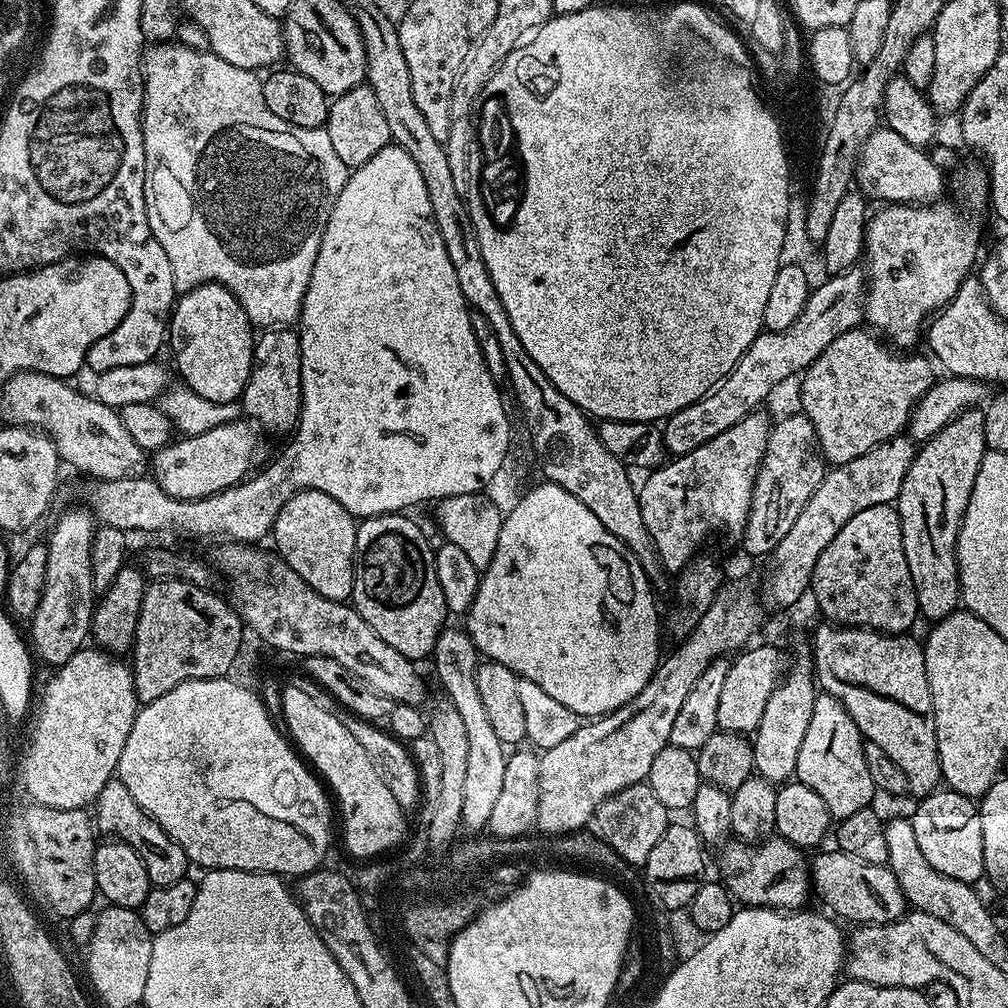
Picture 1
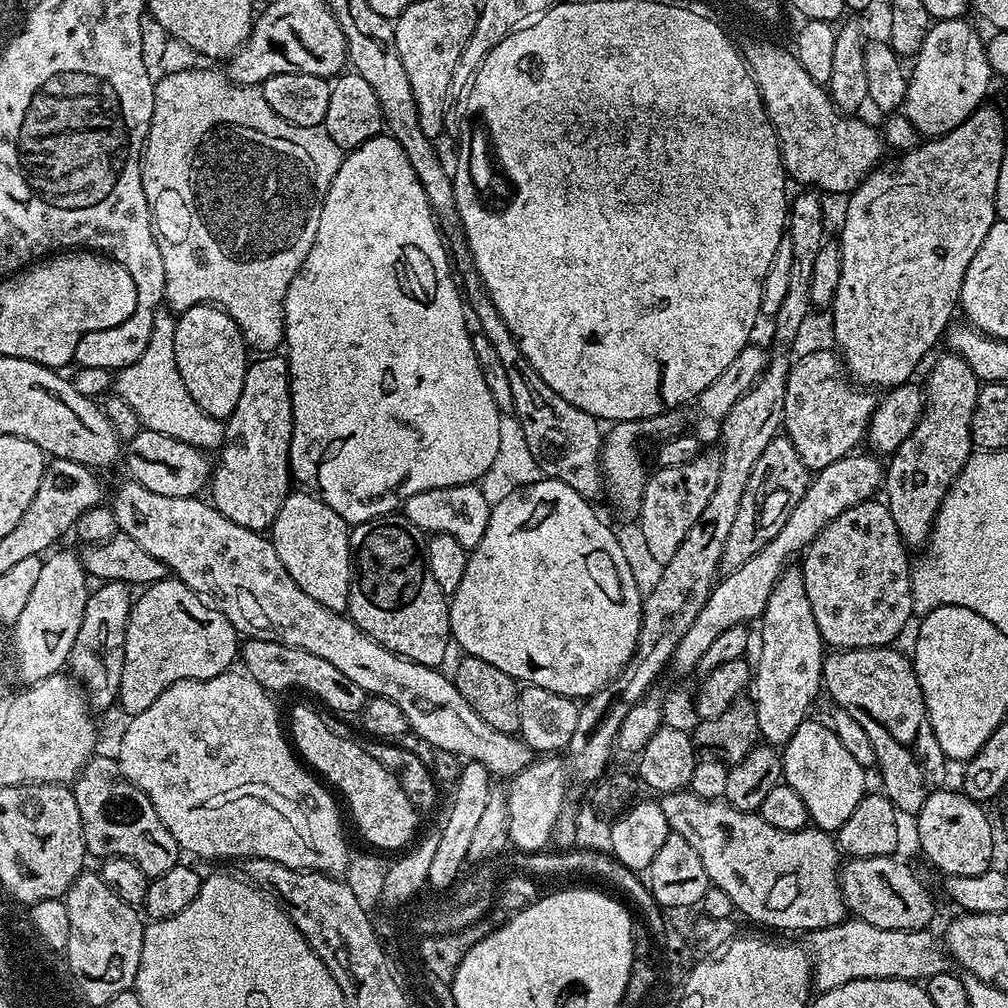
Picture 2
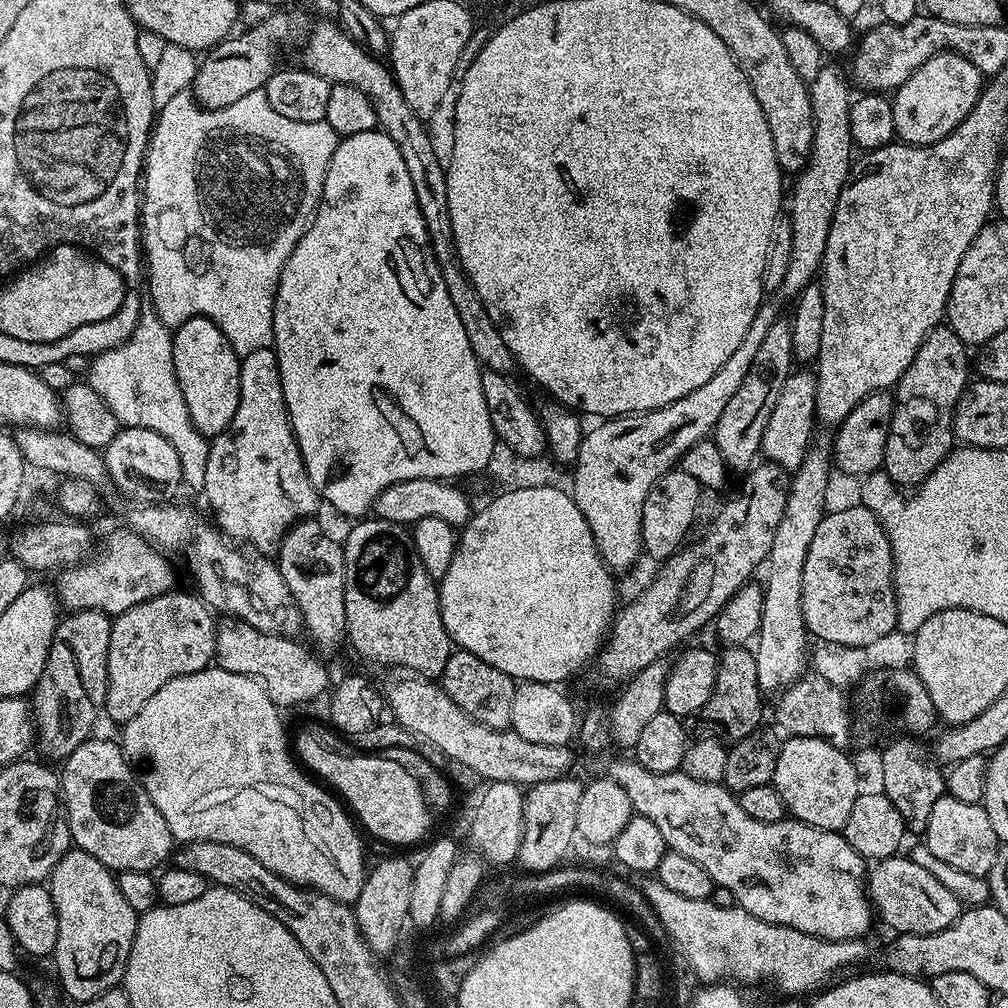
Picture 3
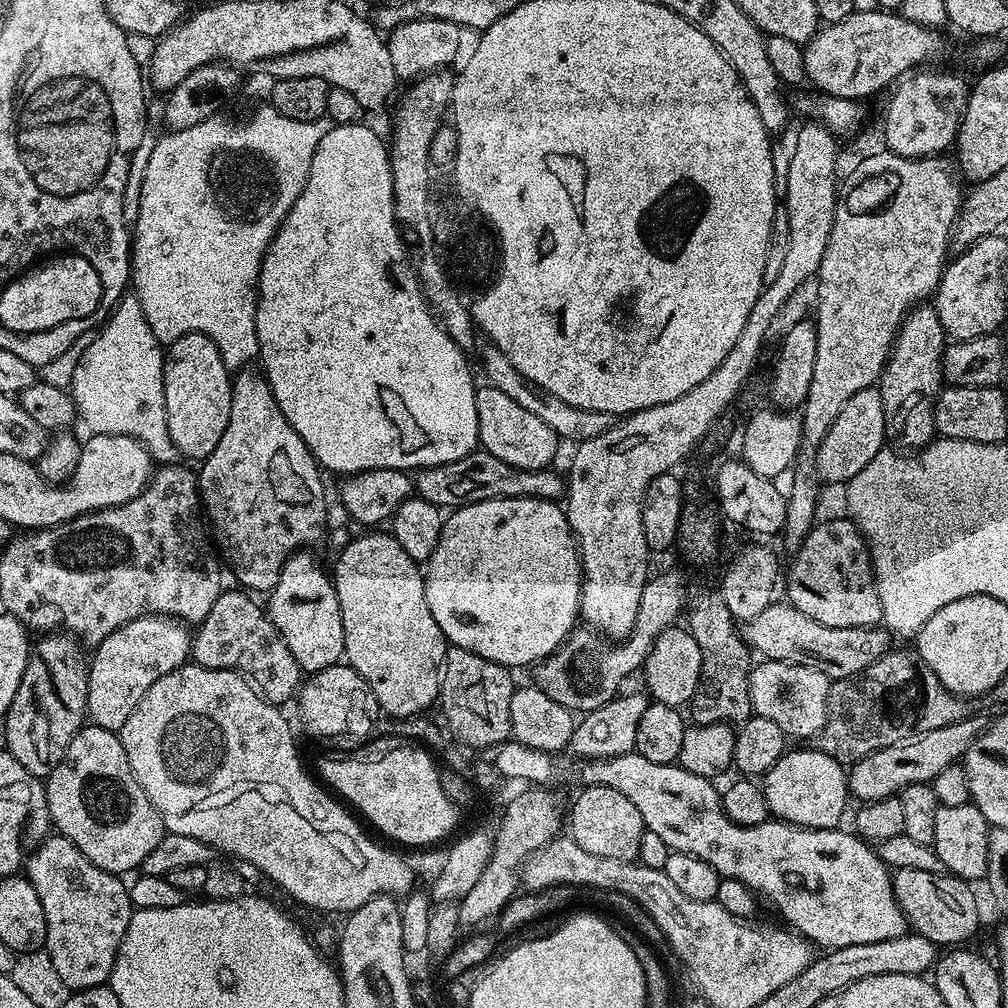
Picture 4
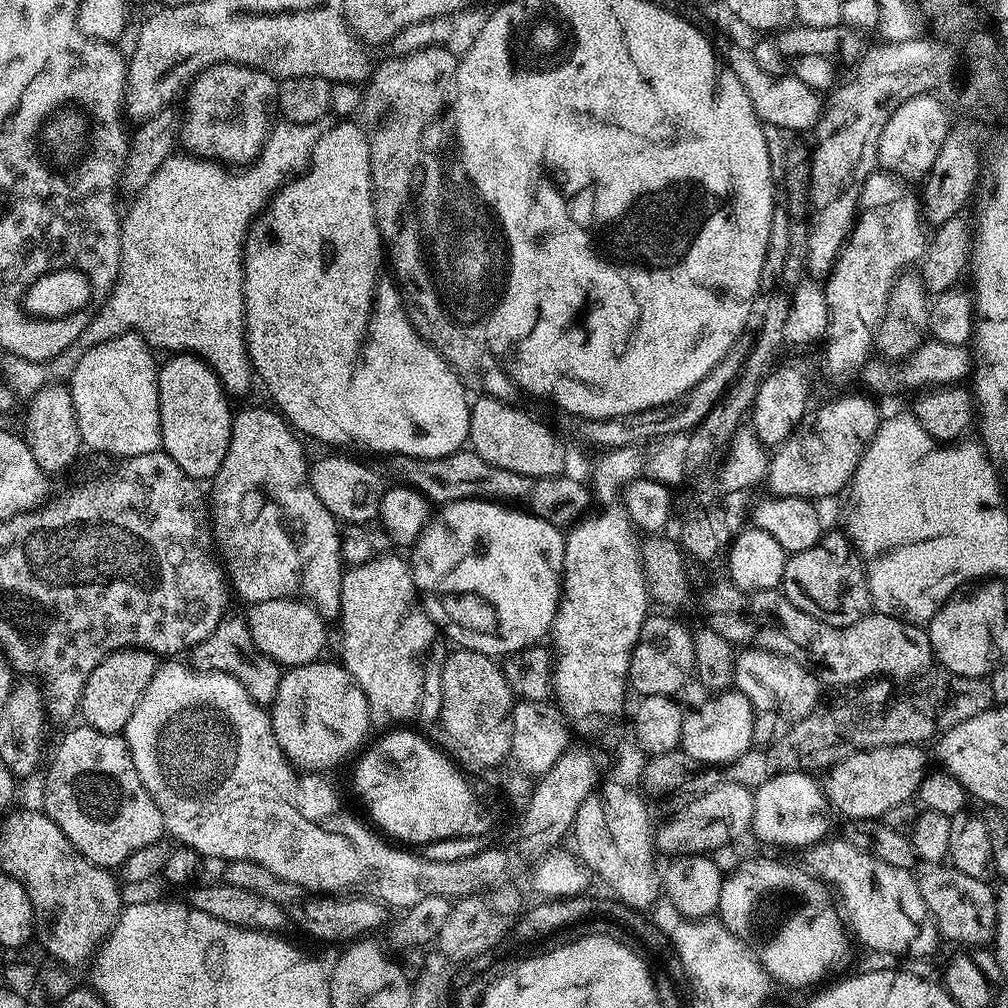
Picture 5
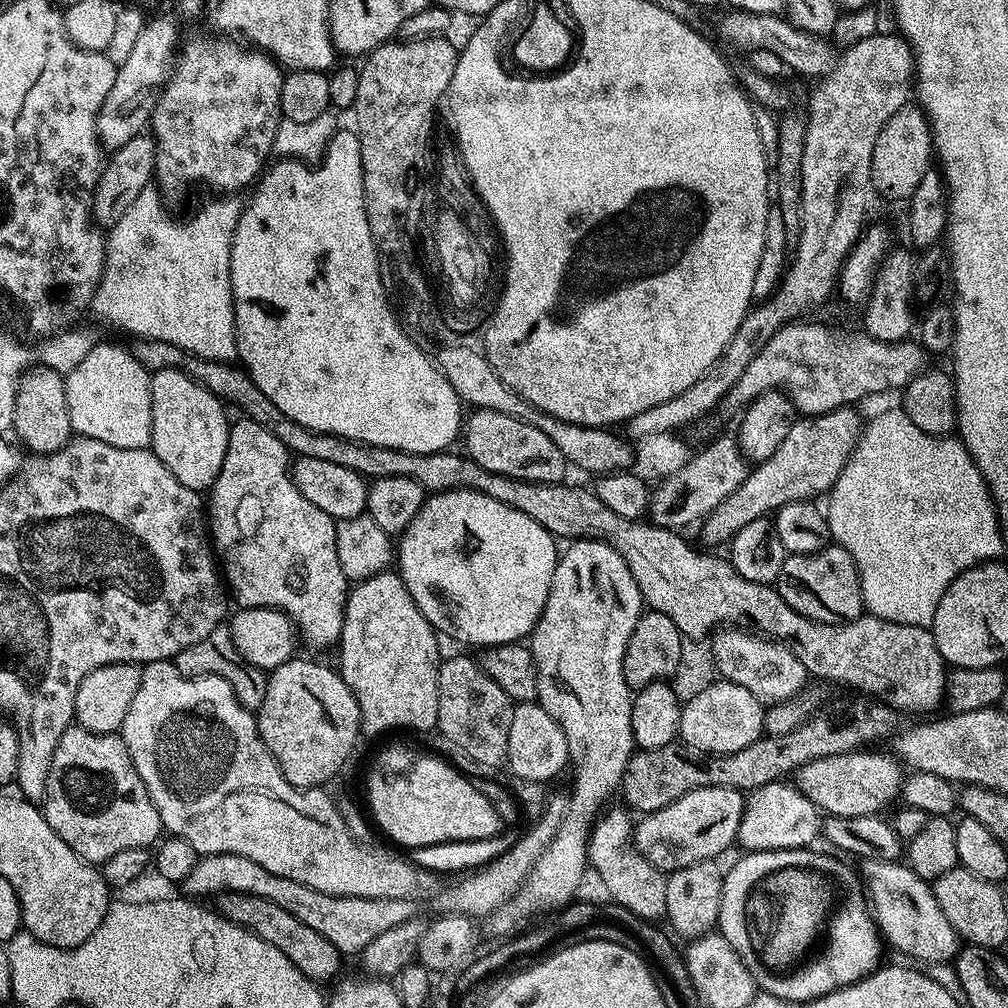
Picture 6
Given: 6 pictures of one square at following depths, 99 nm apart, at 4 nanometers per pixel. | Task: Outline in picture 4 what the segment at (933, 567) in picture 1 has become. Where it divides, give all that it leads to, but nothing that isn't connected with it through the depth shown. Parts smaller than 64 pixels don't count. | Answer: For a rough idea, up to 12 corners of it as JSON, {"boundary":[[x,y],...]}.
{"boundary":[[931,303],[905,316],[878,381],[884,439],[937,435],[944,327]]}

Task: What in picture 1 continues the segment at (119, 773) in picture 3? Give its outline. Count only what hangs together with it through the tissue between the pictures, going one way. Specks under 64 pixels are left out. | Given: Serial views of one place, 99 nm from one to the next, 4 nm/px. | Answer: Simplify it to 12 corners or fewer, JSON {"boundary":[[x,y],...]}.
{"boundary":[[119,778],[95,800],[95,827],[142,858],[153,886],[190,862]]}

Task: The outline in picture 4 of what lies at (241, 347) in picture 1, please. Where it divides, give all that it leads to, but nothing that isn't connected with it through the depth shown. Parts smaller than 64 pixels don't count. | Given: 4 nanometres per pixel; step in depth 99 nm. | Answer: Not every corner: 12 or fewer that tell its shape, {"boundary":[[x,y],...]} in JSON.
{"boundary":[[206,334],[167,345],[168,429],[185,461],[226,434],[230,369]]}

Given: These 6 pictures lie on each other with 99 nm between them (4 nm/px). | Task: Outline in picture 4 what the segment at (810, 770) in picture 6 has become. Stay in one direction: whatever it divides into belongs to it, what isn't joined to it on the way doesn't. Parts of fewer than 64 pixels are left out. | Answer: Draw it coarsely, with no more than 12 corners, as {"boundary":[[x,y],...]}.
{"boundary":[[979,714],[847,769],[857,801],[931,784],[980,737]]}

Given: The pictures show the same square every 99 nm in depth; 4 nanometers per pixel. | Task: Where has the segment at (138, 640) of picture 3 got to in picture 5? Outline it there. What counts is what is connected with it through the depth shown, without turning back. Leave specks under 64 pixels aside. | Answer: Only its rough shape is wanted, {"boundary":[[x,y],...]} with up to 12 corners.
{"boundary":[[120,648],[94,666],[83,723],[123,733],[157,667],[156,653]]}

